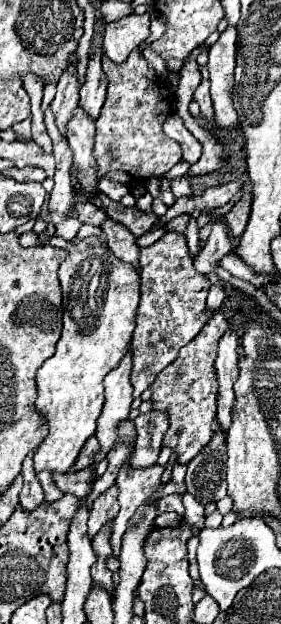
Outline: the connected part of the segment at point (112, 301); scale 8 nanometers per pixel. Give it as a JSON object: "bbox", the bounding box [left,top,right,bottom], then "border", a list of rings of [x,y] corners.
{"bbox":[33,236,139,474],"border":[[[97,236],[69,244],[69,256],[59,266],[63,332],[57,342],[57,352],[45,360],[37,372],[39,398],[35,406],[49,430],[33,456],[37,474],[43,470],[67,474],[85,440],[95,434],[97,418],[105,402],[103,378],[119,364],[129,348],[139,304],[139,274],[133,266],[125,266],[125,262],[101,248]]]}

